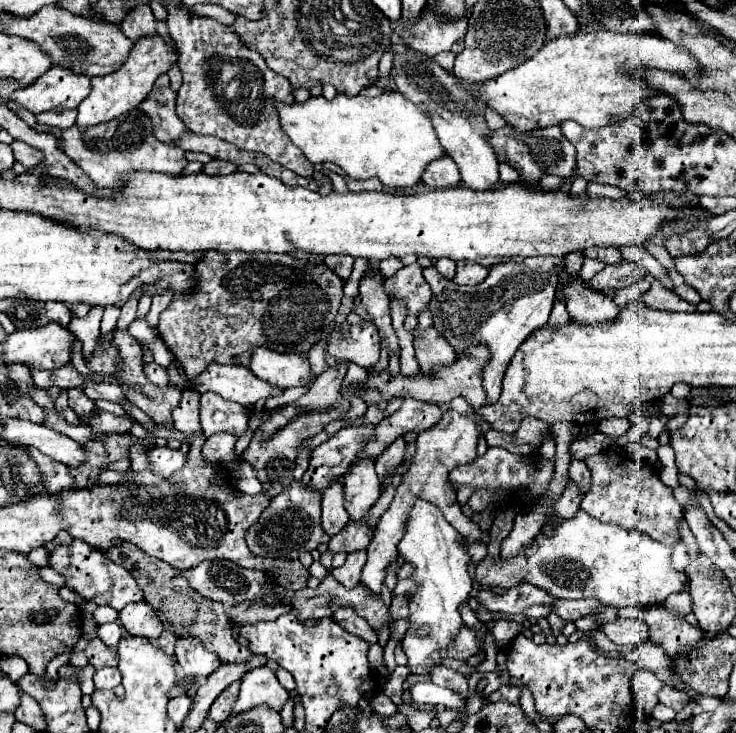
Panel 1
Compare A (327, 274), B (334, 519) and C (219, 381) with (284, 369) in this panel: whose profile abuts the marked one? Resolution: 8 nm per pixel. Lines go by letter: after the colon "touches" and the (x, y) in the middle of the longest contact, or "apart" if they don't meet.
A: touches (271, 350)
B: apart
C: touches (263, 380)

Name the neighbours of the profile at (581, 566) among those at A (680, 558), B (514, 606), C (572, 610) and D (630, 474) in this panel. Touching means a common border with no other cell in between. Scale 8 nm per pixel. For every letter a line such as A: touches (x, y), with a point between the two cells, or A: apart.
A: touches (672, 566)
B: touches (534, 586)
C: touches (583, 598)
D: touches (626, 527)

